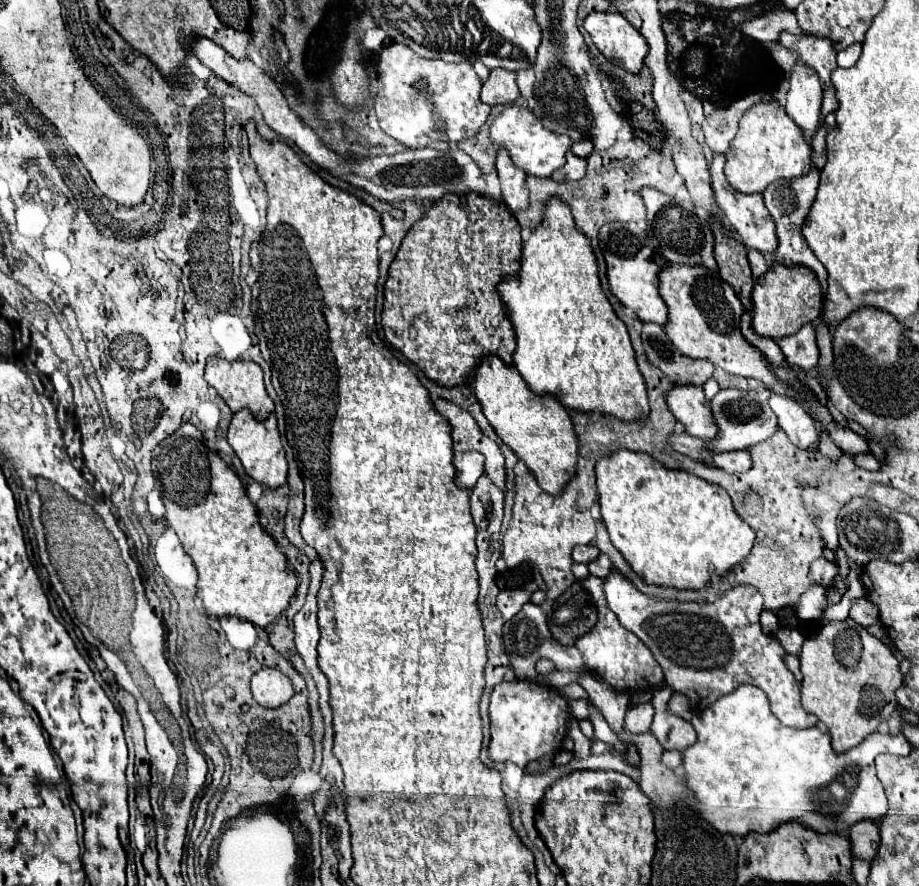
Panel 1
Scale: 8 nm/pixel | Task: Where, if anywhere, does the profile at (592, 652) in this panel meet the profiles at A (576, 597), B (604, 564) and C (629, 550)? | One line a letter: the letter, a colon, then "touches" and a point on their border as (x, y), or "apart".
A: touches (594, 606)
B: touches (596, 576)
C: apart

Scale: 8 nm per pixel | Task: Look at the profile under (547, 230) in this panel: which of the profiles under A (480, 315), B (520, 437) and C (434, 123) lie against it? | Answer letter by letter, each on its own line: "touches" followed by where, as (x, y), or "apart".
A: touches (507, 306)
B: touches (537, 394)
C: apart

